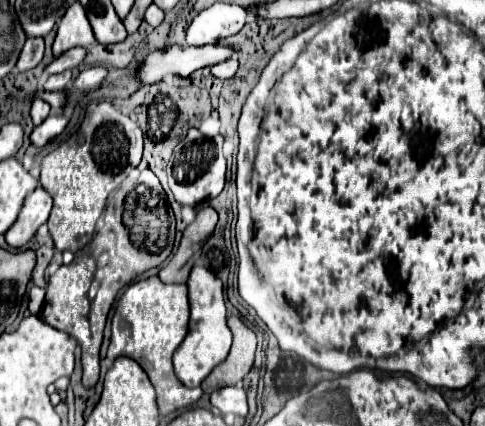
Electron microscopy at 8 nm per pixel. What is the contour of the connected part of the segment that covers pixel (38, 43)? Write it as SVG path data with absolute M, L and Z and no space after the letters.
M27 38L21 54L19 54L19 60L17 60L17 70L19 72L27 72L31 68L35 68L41 60L43 60L43 38Z

